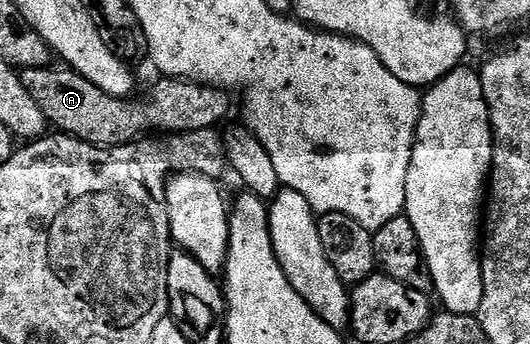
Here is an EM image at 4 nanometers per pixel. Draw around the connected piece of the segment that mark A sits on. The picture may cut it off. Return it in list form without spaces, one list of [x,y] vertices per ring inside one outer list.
[[[51,66],[48,68],[27,68],[21,73],[22,85],[40,110],[44,110],[47,125],[54,124],[59,133],[67,136],[75,136],[89,144],[95,144],[97,148],[118,148],[121,144],[133,144],[145,132],[166,132],[165,134],[181,134],[183,132],[195,132],[205,128],[218,128],[221,120],[230,112],[229,91],[213,88],[207,84],[195,84],[192,80],[175,80],[173,78],[159,79],[159,84],[147,94],[146,100],[139,98],[123,98],[104,94],[100,86],[92,86],[88,78],[70,71],[62,66]]]

